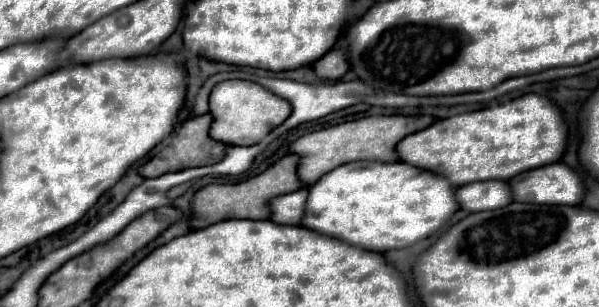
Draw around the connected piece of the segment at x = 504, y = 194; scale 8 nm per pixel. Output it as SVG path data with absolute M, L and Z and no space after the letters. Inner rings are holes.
M481 181L461 185L457 189L457 205L467 213L493 211L497 207L509 205L511 201L511 191L505 181Z

